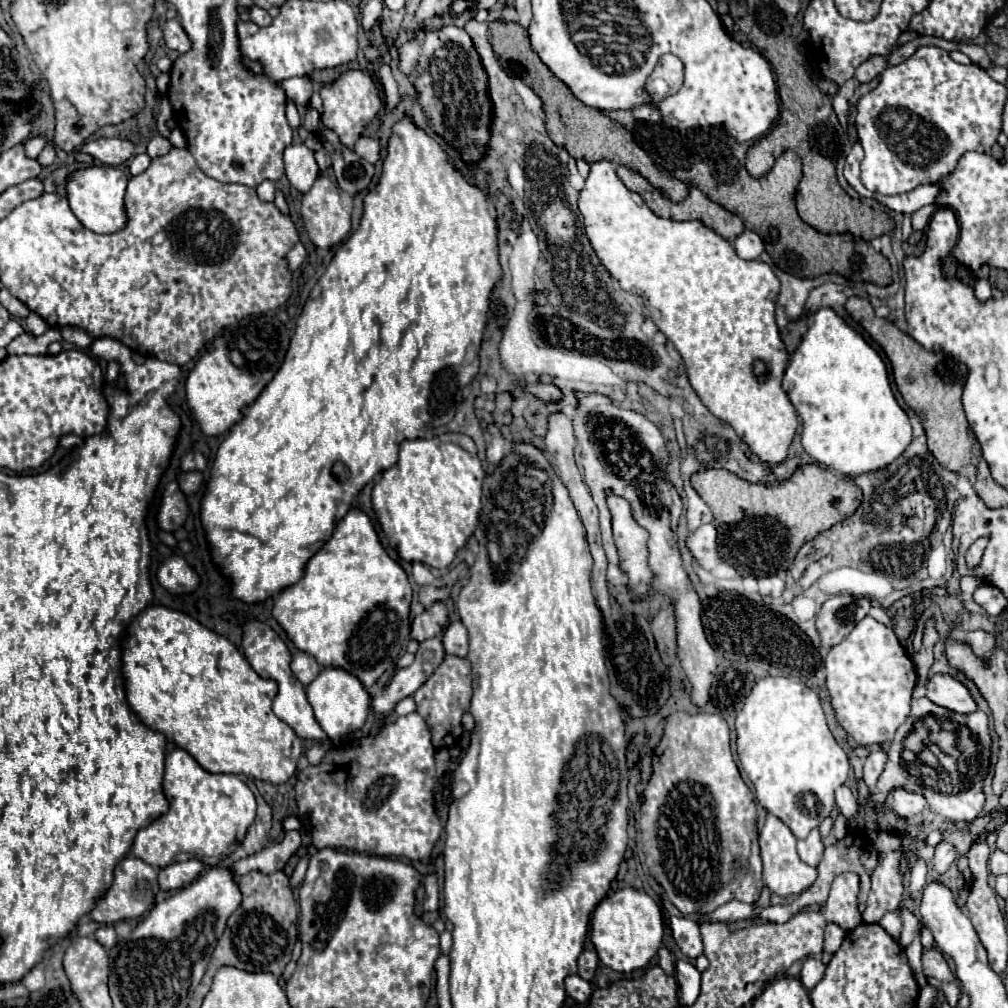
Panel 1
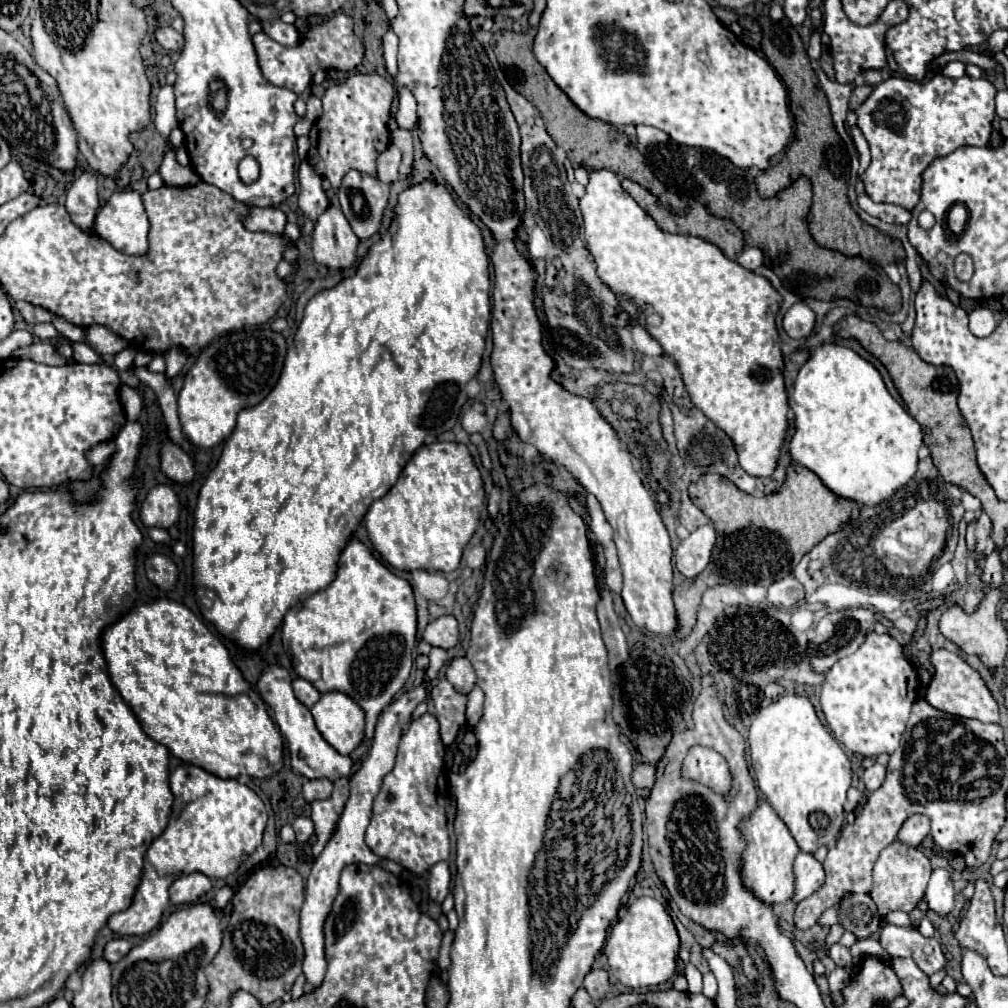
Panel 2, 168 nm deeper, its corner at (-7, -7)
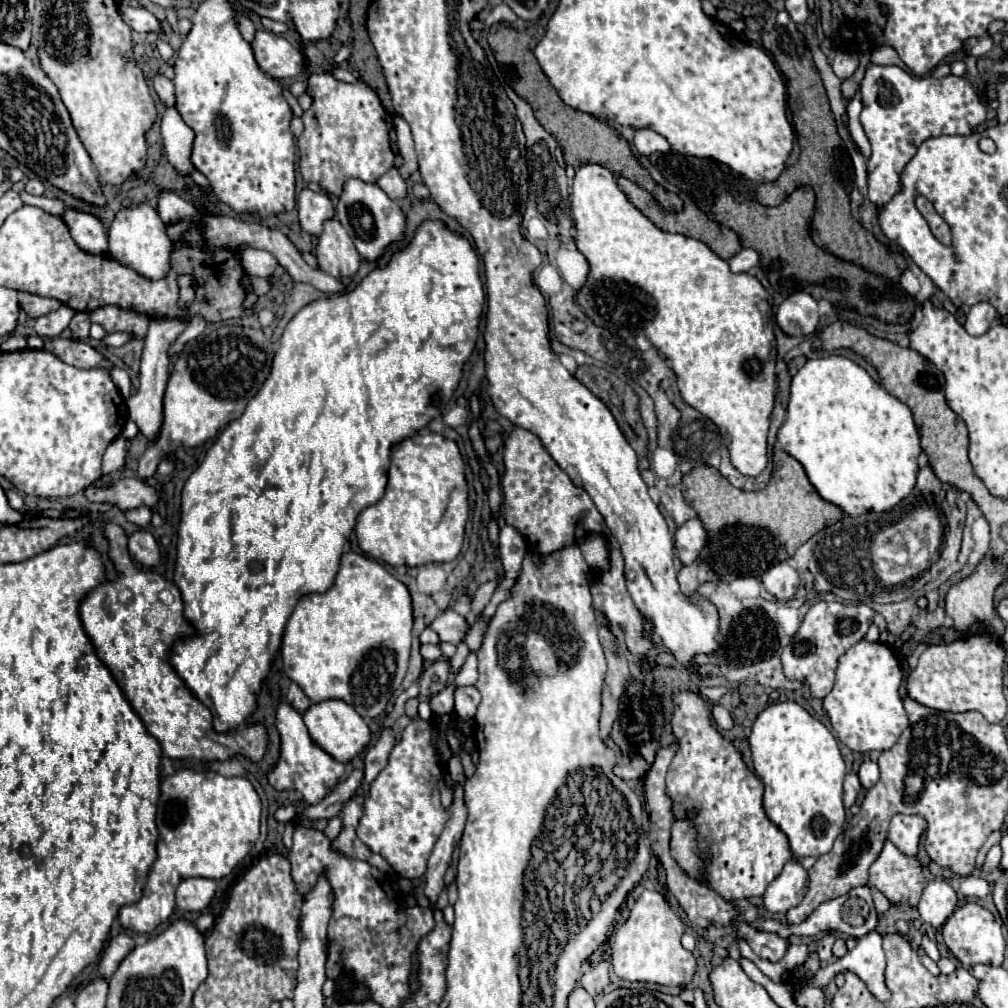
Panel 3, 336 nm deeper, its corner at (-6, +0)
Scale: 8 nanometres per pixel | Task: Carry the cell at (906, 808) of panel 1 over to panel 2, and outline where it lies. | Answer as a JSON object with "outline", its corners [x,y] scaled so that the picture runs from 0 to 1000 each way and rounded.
{"outline":[[[906,809],[896,816],[890,832],[902,840],[912,840],[920,828],[922,828],[922,813],[918,809]]]}

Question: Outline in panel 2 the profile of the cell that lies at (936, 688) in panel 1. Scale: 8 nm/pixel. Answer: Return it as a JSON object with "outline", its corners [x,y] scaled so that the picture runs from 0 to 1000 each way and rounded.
{"outline":[[[930,644],[922,650],[922,656],[934,656],[926,664],[924,678],[918,688],[918,695],[926,699],[932,705],[938,705],[941,709],[949,711],[961,711],[961,713],[971,713],[975,717],[989,717],[991,715],[991,699],[987,691],[983,689],[977,674],[967,666],[961,658],[957,658],[951,650],[939,646],[939,644]]]}

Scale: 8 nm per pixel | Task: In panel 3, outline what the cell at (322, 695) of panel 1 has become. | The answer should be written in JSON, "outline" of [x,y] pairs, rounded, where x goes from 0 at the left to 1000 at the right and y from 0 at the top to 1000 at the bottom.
{"outline":[[[321,694],[321,696],[310,698],[300,710],[302,710],[302,718],[304,718],[310,734],[313,738],[317,738],[327,750],[331,750],[333,754],[337,754],[341,758],[349,752],[353,752],[367,736],[367,724],[363,720],[363,716],[341,694]]]}

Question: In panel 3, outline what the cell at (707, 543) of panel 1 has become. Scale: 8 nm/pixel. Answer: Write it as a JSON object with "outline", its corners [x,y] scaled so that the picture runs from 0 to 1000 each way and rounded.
{"outline":[[[694,514],[683,516],[679,522],[671,526],[669,532],[669,542],[671,542],[671,552],[675,554],[677,560],[688,560],[690,554],[694,552],[698,540],[700,540],[700,526]]]}

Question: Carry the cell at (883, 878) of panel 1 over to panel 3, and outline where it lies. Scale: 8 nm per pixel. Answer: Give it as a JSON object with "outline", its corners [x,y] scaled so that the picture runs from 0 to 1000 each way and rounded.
{"outline":[[[879,835],[863,859],[863,879],[873,883],[885,897],[895,895],[907,901],[913,895],[919,871],[911,851],[899,849],[885,835]]]}

